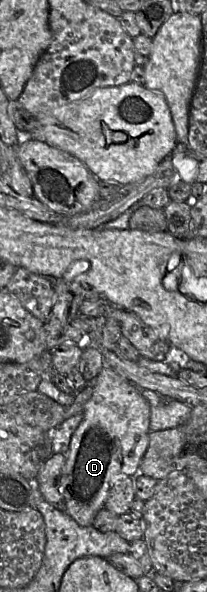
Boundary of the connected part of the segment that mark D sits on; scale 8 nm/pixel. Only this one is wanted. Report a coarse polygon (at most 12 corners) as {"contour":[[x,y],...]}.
{"contour":[[105,365],[65,454],[66,513],[92,526],[149,444],[141,389]]}

